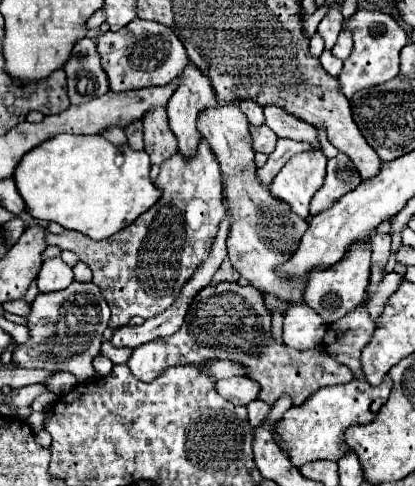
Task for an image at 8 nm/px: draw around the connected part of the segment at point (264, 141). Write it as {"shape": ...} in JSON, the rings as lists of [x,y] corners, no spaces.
{"shape":[[[262,125],[262,127],[250,127],[250,135],[254,141],[254,151],[262,151],[262,153],[272,153],[274,145],[276,145],[276,135],[274,131],[270,131],[270,127]]]}

